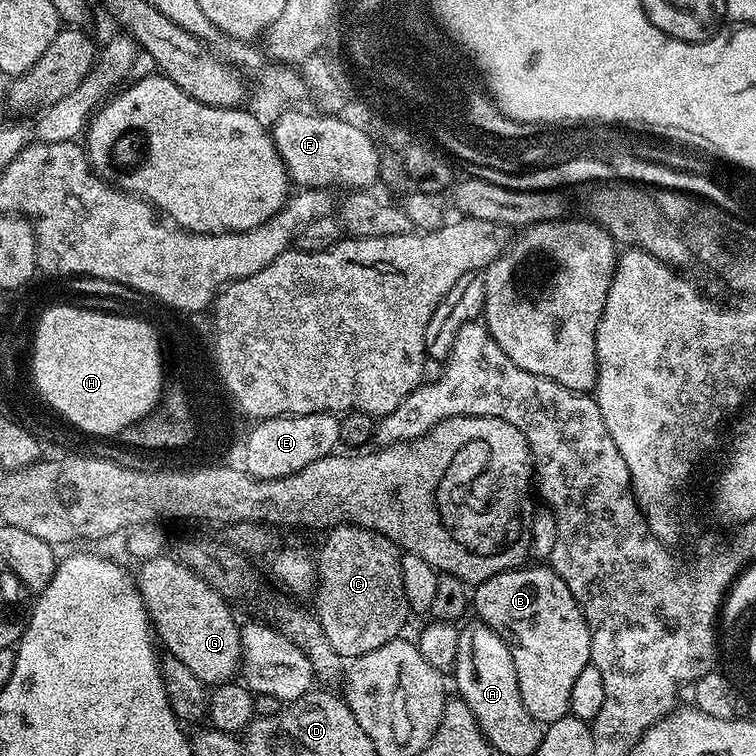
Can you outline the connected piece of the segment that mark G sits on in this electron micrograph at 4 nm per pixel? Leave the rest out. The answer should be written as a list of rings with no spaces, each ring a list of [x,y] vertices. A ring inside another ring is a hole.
[[[159,554],[150,557],[139,567],[140,572],[135,573],[136,584],[140,587],[148,616],[152,619],[153,633],[163,651],[178,658],[178,662],[182,662],[182,666],[189,668],[193,674],[198,674],[198,678],[206,686],[229,683],[240,671],[241,625],[236,624],[236,616],[232,613],[233,605],[214,586],[207,584],[195,570],[181,563],[175,555]]]

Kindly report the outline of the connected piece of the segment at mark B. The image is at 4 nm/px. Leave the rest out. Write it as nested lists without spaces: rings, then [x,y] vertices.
[[[517,566],[475,585],[475,615],[506,642],[518,674],[522,706],[542,726],[569,715],[570,689],[590,663],[590,630],[570,586],[550,566]]]

